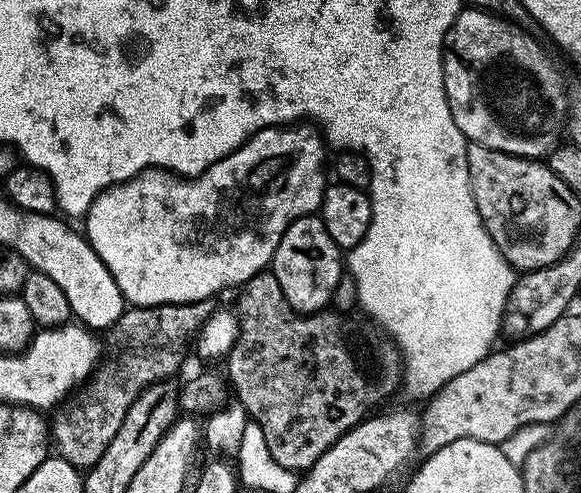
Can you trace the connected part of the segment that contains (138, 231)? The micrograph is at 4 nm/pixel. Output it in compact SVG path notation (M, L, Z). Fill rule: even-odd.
M289 124L281 127L270 126L266 130L259 130L248 141L243 142L237 150L230 152L230 156L209 164L206 172L202 172L196 178L186 178L174 174L170 170L149 168L143 170L141 174L136 174L130 180L118 182L116 185L108 187L107 190L103 190L90 204L88 213L83 219L83 222L85 222L84 226L82 225L82 230L88 239L88 243L92 245L94 252L102 260L102 264L106 264L110 276L114 276L125 303L135 307L184 305L187 302L212 300L216 298L215 294L222 293L227 286L239 288L260 271L269 269L274 252L278 248L278 240L282 240L286 228L290 228L290 224L302 216L316 214L320 209L320 201L324 199L326 185L326 179L324 179L324 150L326 151L326 146L321 135L315 129L312 129L313 131L307 130L304 126L307 125Z

